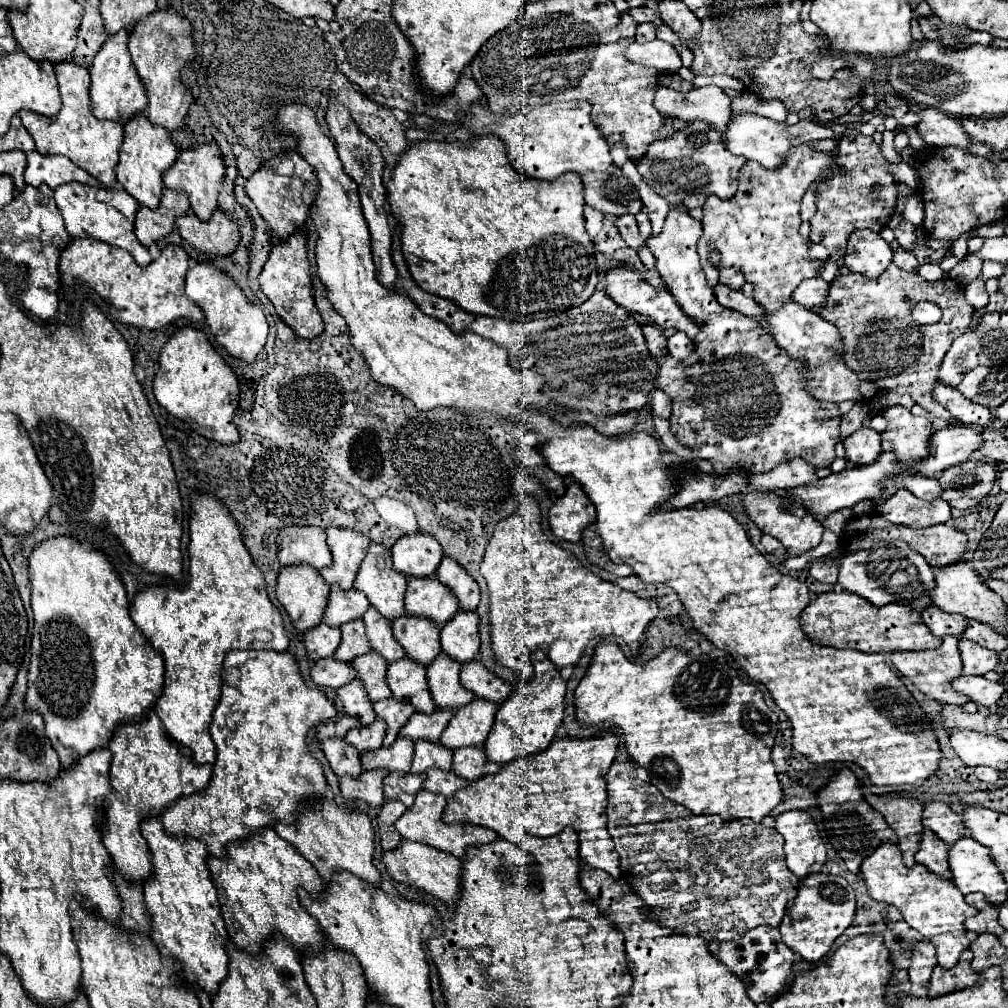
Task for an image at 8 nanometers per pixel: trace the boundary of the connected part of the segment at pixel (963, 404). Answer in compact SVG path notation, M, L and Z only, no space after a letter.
M936 381L932 389L932 399L938 401L942 407L946 407L960 423L964 425L980 425L980 427L990 427L992 415L990 409L976 405L968 401L962 393L958 393L954 387L948 387L940 381Z

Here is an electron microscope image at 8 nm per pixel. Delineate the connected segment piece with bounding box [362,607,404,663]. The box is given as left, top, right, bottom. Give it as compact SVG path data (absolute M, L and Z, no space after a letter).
M370 607L366 611L362 621L366 625L366 637L370 641L372 651L382 655L388 663L394 663L404 657L402 647L398 647L398 643L392 637L390 623L386 623L386 619L382 619L382 615L378 615L378 611L374 611L374 607Z

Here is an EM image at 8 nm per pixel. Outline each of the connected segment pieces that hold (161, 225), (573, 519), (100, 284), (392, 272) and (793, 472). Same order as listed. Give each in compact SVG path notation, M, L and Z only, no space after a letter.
M166 189L158 209L154 209L154 211L148 207L138 209L136 223L134 223L138 241L144 247L150 247L152 243L156 243L172 233L176 217L182 217L188 213L190 213L190 203L188 203L186 195Z
M577 482L567 486L563 496L552 505L548 521L552 533L564 541L580 541L582 529L594 521L594 503L586 497L582 487Z
M72 239L60 257L60 277L68 299L76 293L76 283L84 283L116 309L116 321L148 331L158 331L178 319L194 323L204 321L202 309L184 293L186 271L188 253L178 245L166 245L160 257L148 267L138 267L128 251L94 239Z
M328 95L326 123L330 127L330 133L332 133L334 141L336 141L338 155L340 155L340 161L344 165L344 171L358 183L362 211L364 211L364 217L366 217L366 223L368 223L370 235L372 235L372 255L374 255L374 263L378 267L378 281L384 287L394 289L398 275L396 275L396 267L392 263L392 227L388 223L388 213L384 209L386 191L384 191L384 183L382 183L382 171L384 171L382 151L378 149L376 143L366 139L366 135L352 121L350 111L346 111L346 107L334 95Z
M794 459L790 463L784 463L784 467L776 467L774 471L766 475L748 475L748 489L760 491L788 491L800 485L816 483L818 475L816 469L810 463L802 463L800 459Z

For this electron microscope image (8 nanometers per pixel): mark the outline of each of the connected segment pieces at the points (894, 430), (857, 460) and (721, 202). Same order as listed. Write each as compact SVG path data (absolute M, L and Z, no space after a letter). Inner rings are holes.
M900 405L886 407L880 415L888 421L886 431L882 433L884 451L894 451L898 455L898 459L902 459L902 463L910 463L912 459L924 459L928 455L926 443L934 431L932 431L932 423L926 417L914 417L906 407L900 407Z
M862 427L844 439L844 449L846 449L846 459L854 465L874 463L874 459L882 451L880 433L870 427Z
M812 143L800 145L786 155L778 169L766 169L760 163L746 161L738 175L738 191L734 197L718 199L710 195L702 207L704 233L698 241L698 255L708 283L716 285L718 273L724 267L740 267L746 281L756 287L756 301L762 307L774 307L774 303L790 301L792 291L802 279L818 277L818 261L808 257L808 239L802 239L798 233L802 223L800 201L808 185L822 179L834 161L836 157L830 151L816 151ZM714 251L720 253L718 265L708 261Z

